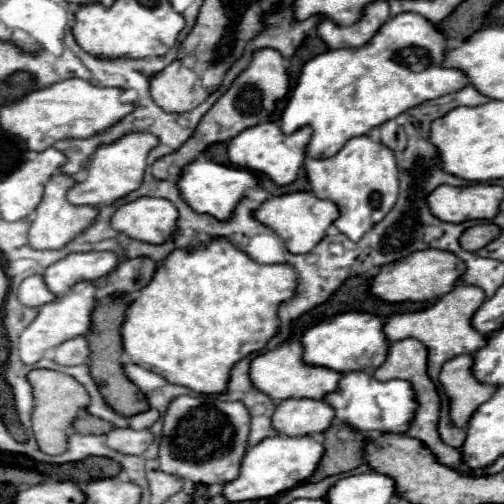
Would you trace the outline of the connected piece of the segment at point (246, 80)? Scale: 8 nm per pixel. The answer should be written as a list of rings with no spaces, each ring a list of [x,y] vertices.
[[[270,48],[258,52],[254,56],[254,60],[250,62],[250,66],[234,80],[234,84],[220,96],[220,100],[204,114],[204,120],[200,120],[196,132],[182,144],[182,148],[172,152],[172,156],[164,156],[152,164],[154,178],[158,178],[158,180],[180,178],[182,170],[190,162],[194,162],[208,146],[218,144],[218,142],[230,142],[242,130],[260,124],[262,118],[268,118],[274,112],[276,102],[282,100],[288,94],[288,90],[290,90],[288,66],[286,66],[286,60],[282,58],[282,54],[276,50],[270,50]]]

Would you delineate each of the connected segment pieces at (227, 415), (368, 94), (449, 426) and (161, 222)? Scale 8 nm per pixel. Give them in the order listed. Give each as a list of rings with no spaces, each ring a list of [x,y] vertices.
[[[178,396],[164,414],[164,432],[160,442],[160,468],[172,476],[186,478],[194,484],[226,484],[240,474],[242,456],[248,450],[250,412],[242,402],[222,402],[210,396]]]
[[[402,12],[398,16],[392,16],[388,24],[384,24],[384,28],[380,28],[380,32],[376,32],[376,36],[368,44],[364,44],[364,48],[330,50],[330,52],[324,52],[308,60],[300,72],[292,98],[288,100],[288,106],[282,114],[280,126],[286,134],[292,134],[294,130],[302,126],[312,126],[314,134],[308,144],[308,156],[330,158],[338,154],[338,150],[350,138],[368,134],[374,126],[380,126],[386,120],[392,120],[398,114],[426,100],[434,100],[434,98],[440,98],[440,96],[446,96],[446,94],[452,94],[464,88],[468,84],[468,76],[460,70],[442,66],[446,52],[448,52],[446,34],[430,20],[414,12]]]
[[[442,408],[442,412],[440,412],[440,438],[442,438],[446,444],[454,446],[454,448],[464,446],[464,440],[466,440],[466,432],[464,432],[462,428],[454,426],[448,408]]]
[[[140,198],[122,204],[112,226],[146,244],[164,244],[178,232],[178,208],[164,198]]]

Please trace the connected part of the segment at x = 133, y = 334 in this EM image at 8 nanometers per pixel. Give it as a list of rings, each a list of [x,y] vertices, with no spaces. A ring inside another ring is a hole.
[[[214,240],[212,244],[204,246],[202,250],[192,250],[192,252],[184,252],[184,250],[176,250],[172,252],[164,264],[156,270],[152,282],[142,288],[140,296],[128,306],[128,312],[126,312],[126,320],[122,324],[122,342],[126,344],[124,348],[124,354],[126,354],[126,362],[130,364],[136,364],[144,370],[150,370],[150,372],[156,372],[160,376],[164,376],[168,382],[172,384],[180,384],[180,386],[186,386],[198,394],[224,394],[228,390],[228,382],[230,382],[230,374],[232,374],[232,366],[246,358],[248,354],[252,352],[258,352],[266,346],[268,338],[272,338],[272,332],[274,336],[278,334],[280,330],[280,320],[278,320],[278,306],[282,302],[288,302],[296,292],[296,272],[290,264],[272,264],[272,266],[266,266],[266,264],[258,264],[256,260],[248,258],[240,248],[236,248],[230,240]],[[264,326],[270,328],[270,334],[264,336]]]

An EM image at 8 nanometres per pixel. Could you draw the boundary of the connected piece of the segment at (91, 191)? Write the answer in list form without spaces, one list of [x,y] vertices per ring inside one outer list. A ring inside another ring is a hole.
[[[128,134],[116,144],[100,146],[86,168],[86,178],[68,192],[68,200],[72,204],[88,204],[100,208],[100,206],[110,206],[116,200],[128,196],[130,192],[140,188],[146,172],[146,158],[150,150],[156,148],[158,142],[160,140],[152,134]]]

